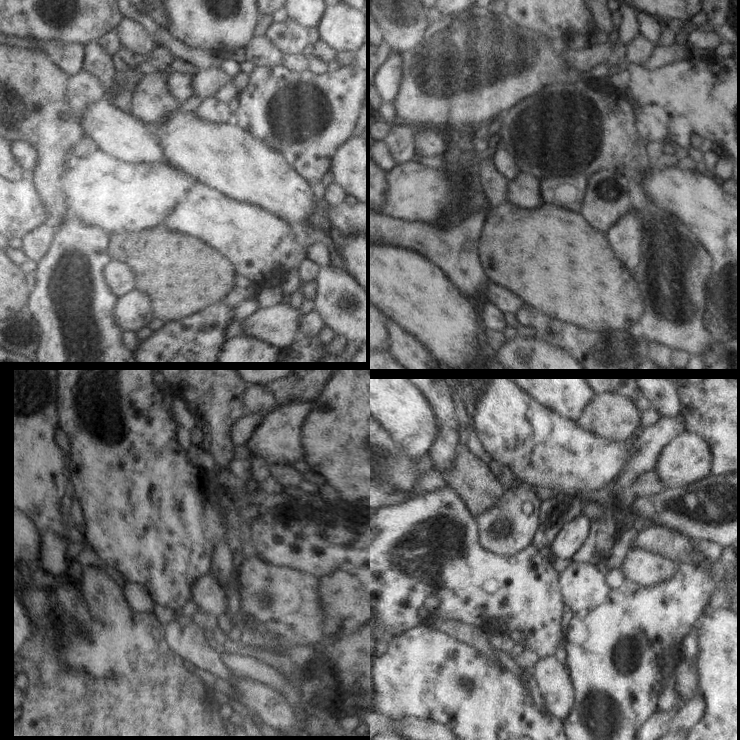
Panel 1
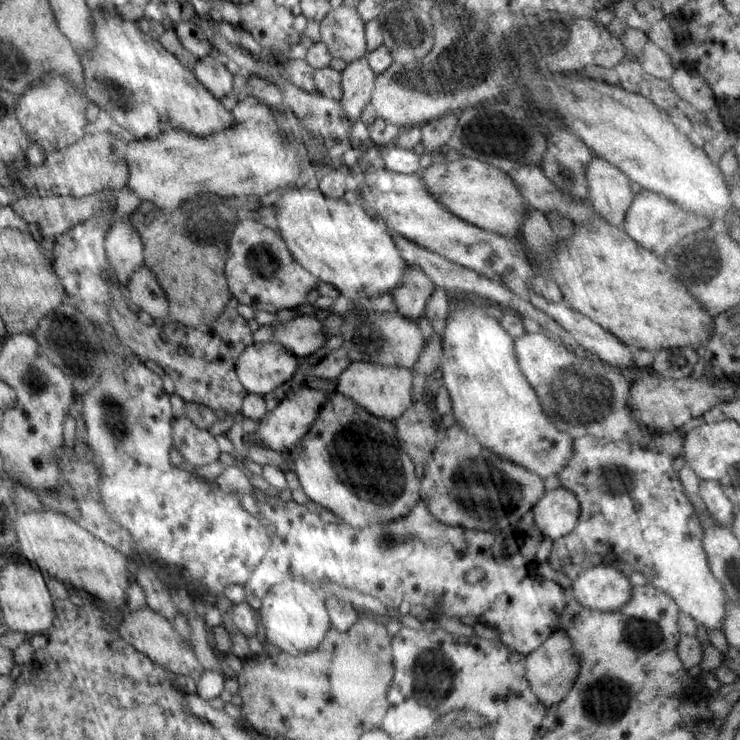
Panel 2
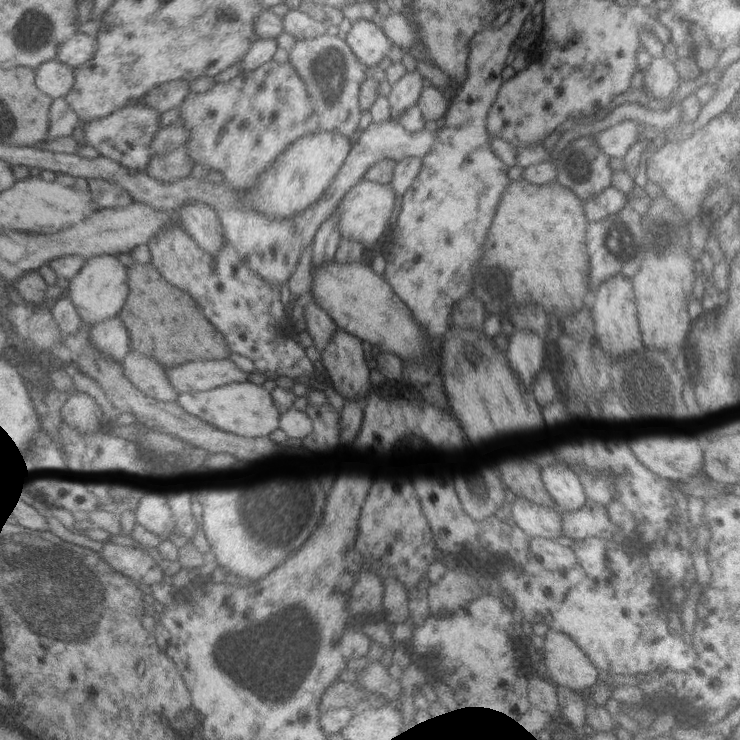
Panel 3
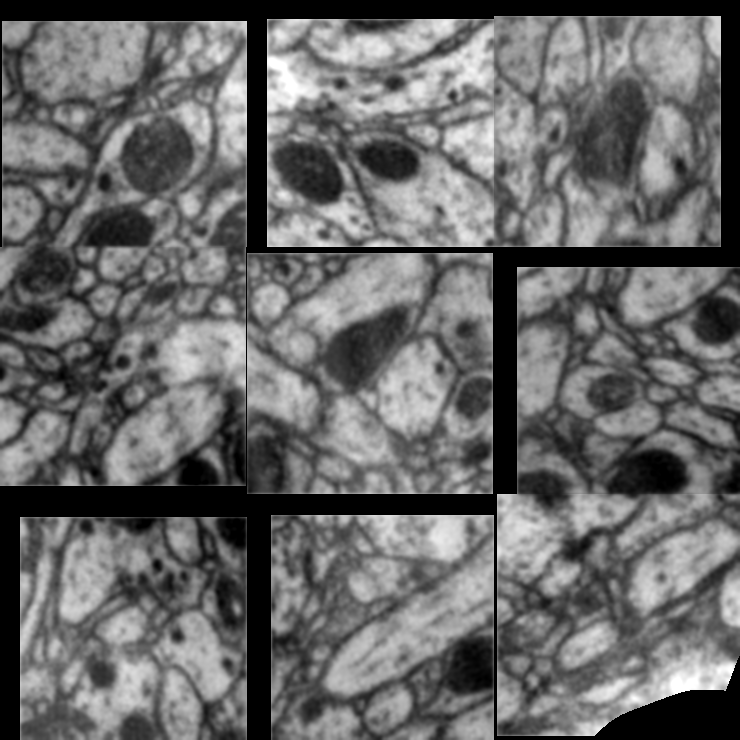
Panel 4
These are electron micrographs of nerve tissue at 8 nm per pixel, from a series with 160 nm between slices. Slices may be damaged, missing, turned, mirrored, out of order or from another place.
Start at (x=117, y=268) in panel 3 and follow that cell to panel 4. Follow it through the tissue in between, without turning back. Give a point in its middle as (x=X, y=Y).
(x=717, y=331)

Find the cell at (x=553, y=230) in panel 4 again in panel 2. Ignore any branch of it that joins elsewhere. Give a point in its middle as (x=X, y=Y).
(x=196, y=447)

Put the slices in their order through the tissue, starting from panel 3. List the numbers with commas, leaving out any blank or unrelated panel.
3, 1, 2, 4

